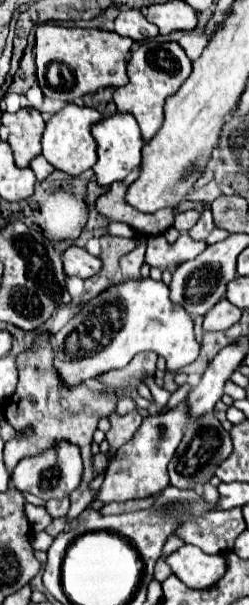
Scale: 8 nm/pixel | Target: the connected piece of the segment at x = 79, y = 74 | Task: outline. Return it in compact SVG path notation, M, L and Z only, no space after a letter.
M43 23L37 27L35 55L37 55L37 81L43 95L49 99L61 99L71 103L75 97L95 93L99 87L125 85L125 63L131 51L133 39L119 37L115 31L79 29Z

